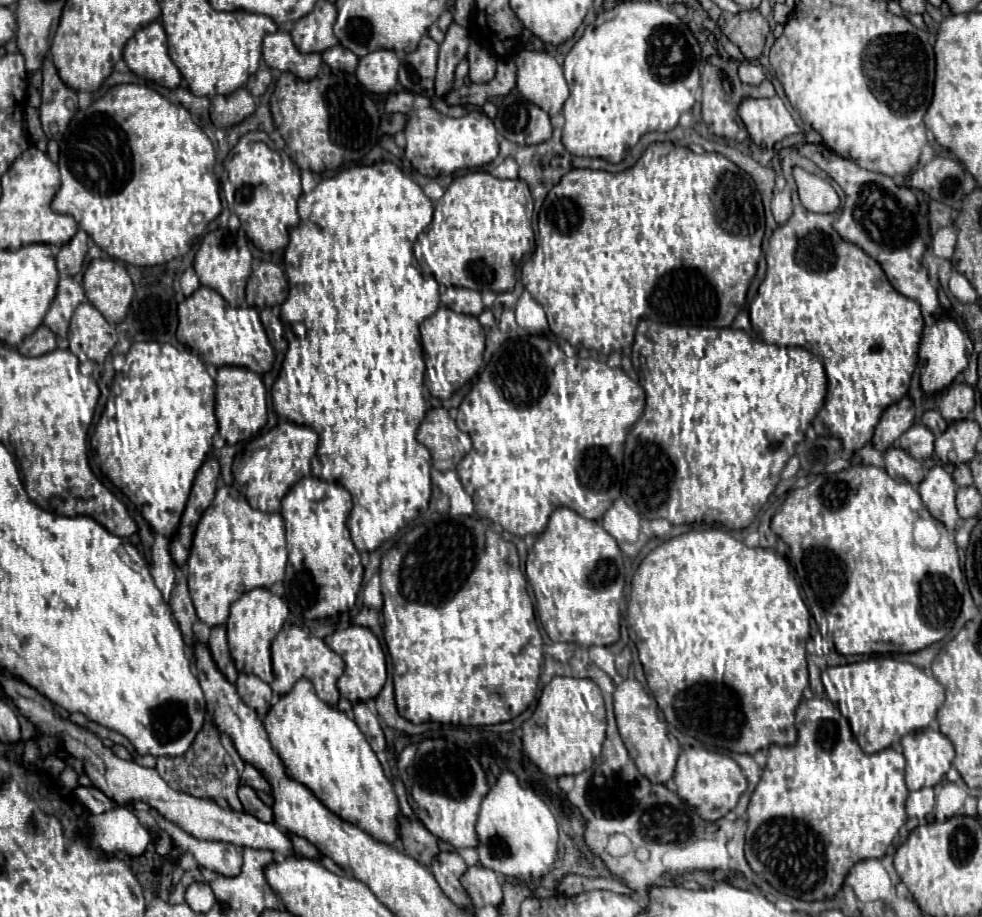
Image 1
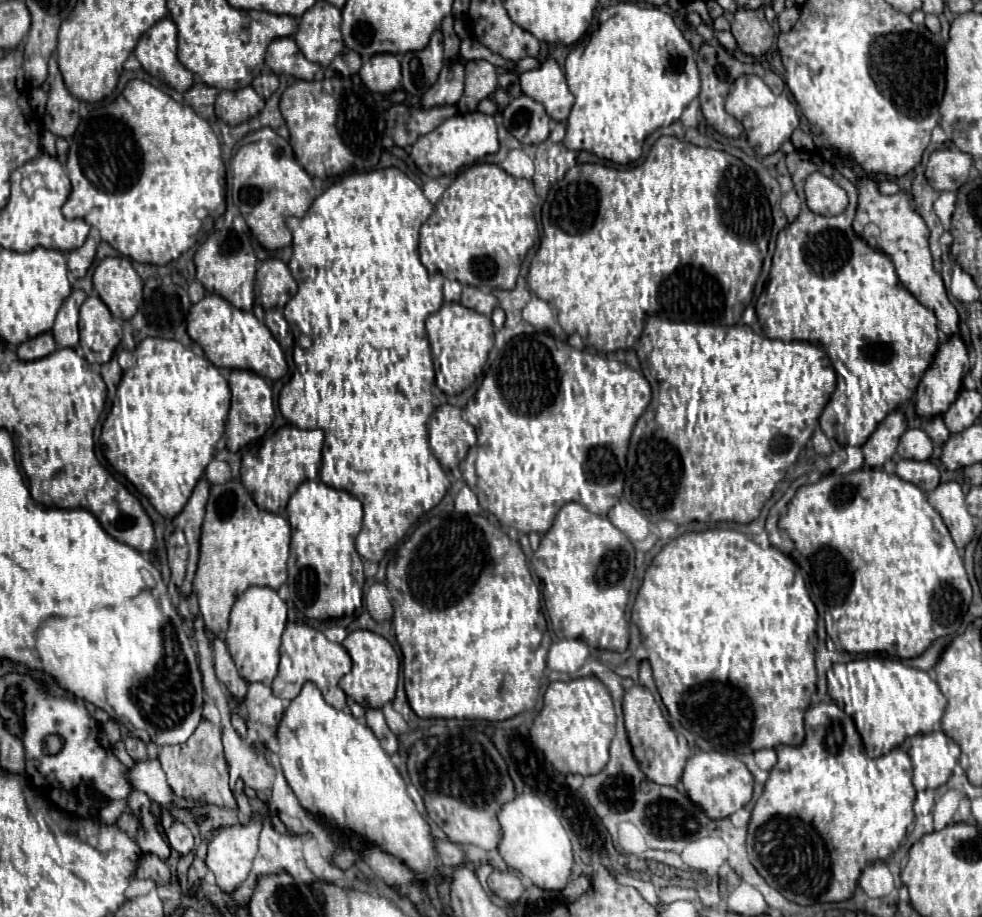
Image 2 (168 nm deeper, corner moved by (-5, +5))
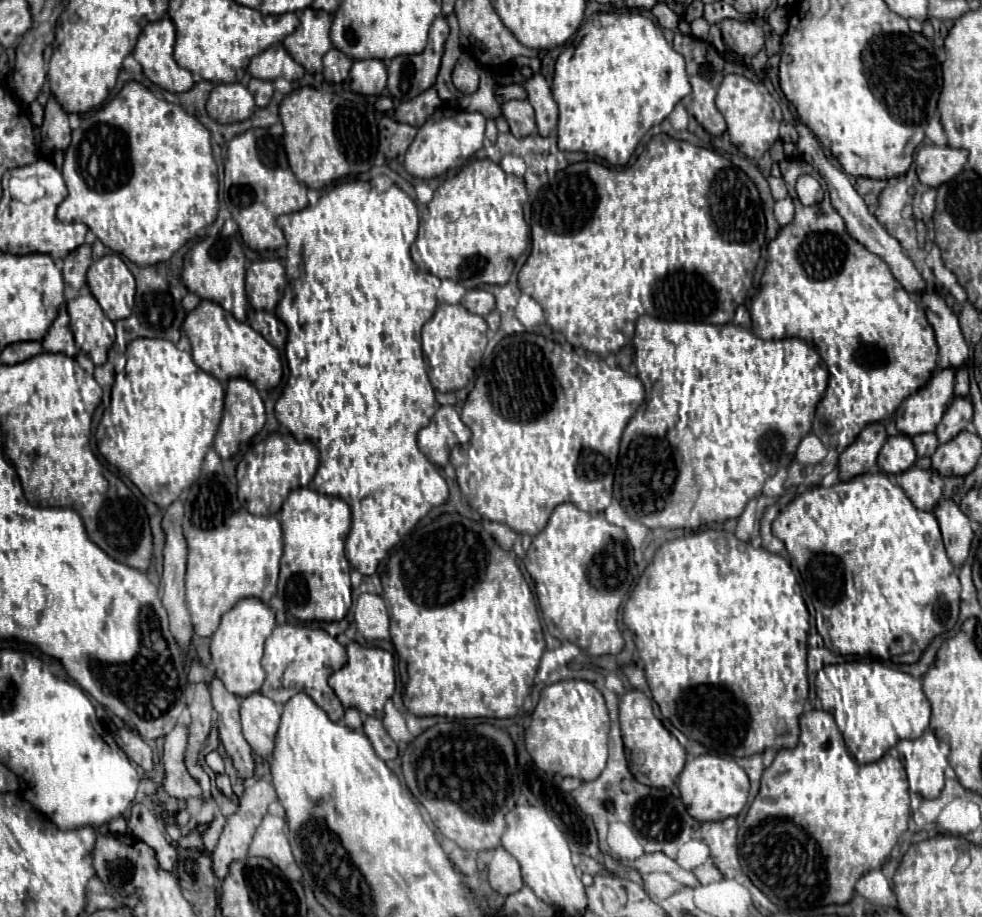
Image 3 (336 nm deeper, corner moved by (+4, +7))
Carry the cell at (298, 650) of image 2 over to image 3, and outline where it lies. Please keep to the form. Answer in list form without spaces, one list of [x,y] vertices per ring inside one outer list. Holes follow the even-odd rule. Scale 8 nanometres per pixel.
[[[287,623],[277,625],[265,641],[263,669],[267,673],[267,679],[261,687],[261,693],[279,705],[285,705],[297,693],[307,693],[329,715],[331,721],[339,723],[345,715],[345,709],[337,699],[335,691],[329,687],[327,679],[345,663],[347,663],[345,647],[327,631]]]

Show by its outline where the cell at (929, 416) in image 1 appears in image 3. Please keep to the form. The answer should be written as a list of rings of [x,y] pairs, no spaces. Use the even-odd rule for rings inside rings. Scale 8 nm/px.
[[[923,433],[923,435],[915,435],[913,439],[913,447],[917,451],[917,457],[931,457],[937,449],[937,437],[935,433]]]

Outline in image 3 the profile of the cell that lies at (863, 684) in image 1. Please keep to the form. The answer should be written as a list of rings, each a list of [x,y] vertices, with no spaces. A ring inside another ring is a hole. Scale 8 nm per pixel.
[[[865,659],[827,665],[817,673],[815,689],[823,709],[835,715],[845,745],[859,763],[879,761],[899,739],[917,739],[929,727],[931,707],[921,681],[883,661]]]

